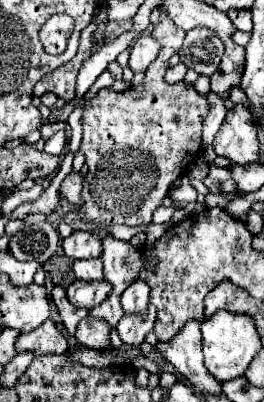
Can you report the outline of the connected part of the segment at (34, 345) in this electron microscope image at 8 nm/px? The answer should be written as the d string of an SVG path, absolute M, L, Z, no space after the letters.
M48 319L40 327L30 333L22 333L16 339L18 351L40 351L40 353L56 353L66 351L68 343L66 337L58 331L58 327Z

